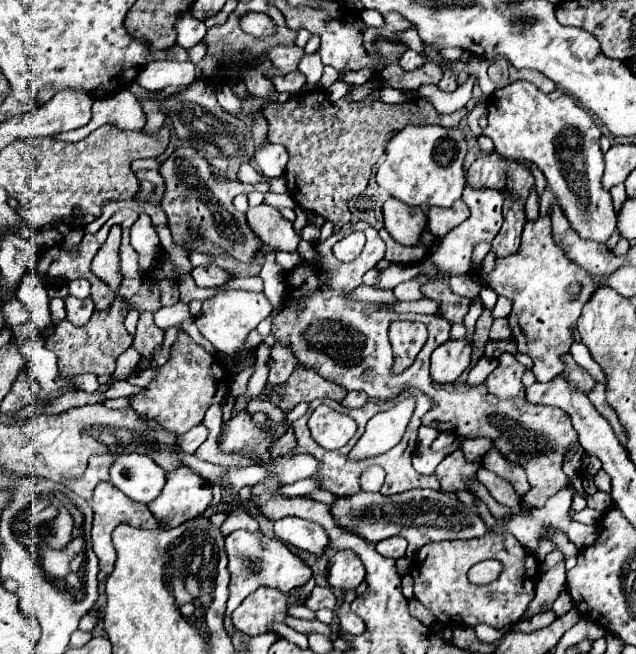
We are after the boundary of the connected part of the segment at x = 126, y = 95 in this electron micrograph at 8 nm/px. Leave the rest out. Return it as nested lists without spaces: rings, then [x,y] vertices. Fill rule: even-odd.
[[[122,90],[118,94],[98,98],[92,106],[90,122],[78,130],[70,130],[70,132],[62,134],[60,138],[68,140],[68,142],[78,142],[104,124],[116,126],[120,130],[142,130],[146,124],[146,114],[144,114],[138,98],[134,94]]]

